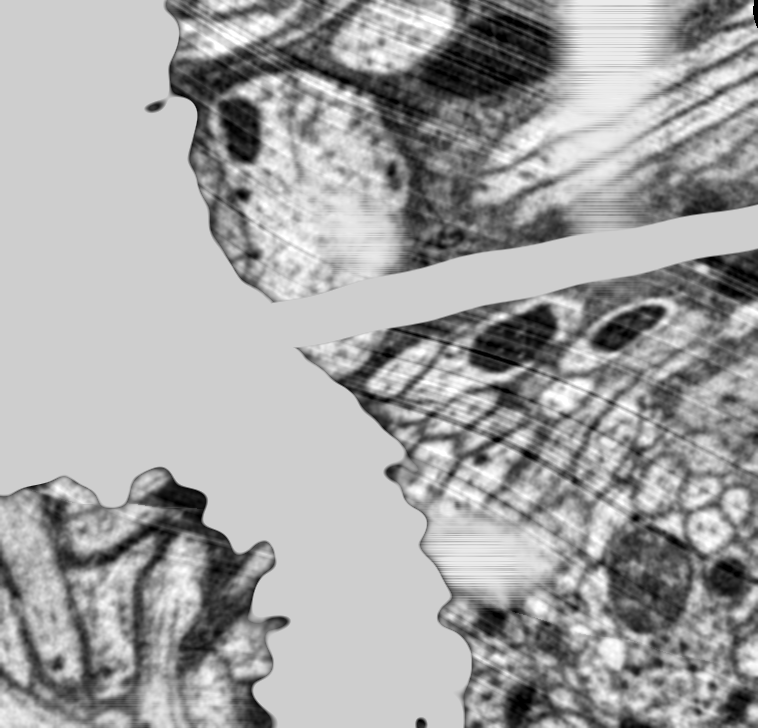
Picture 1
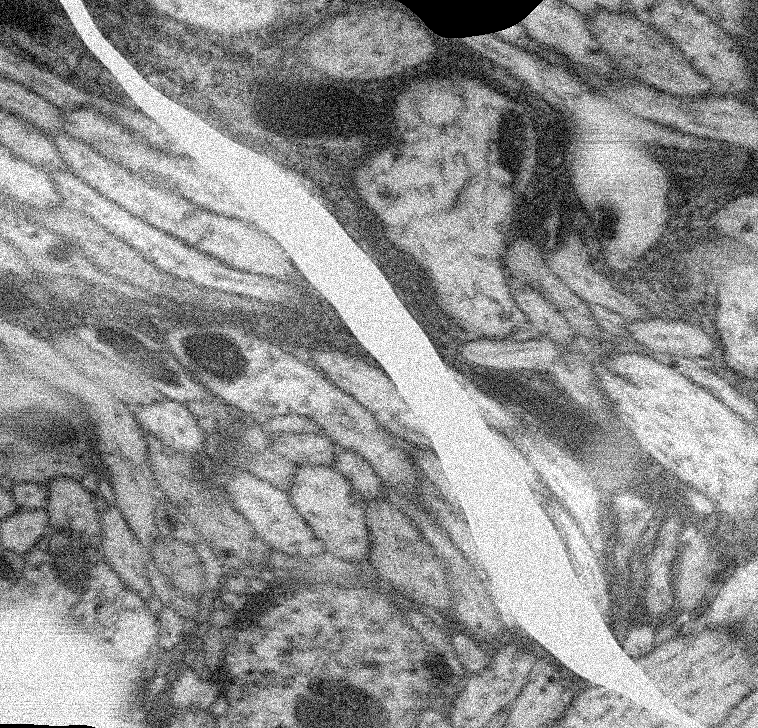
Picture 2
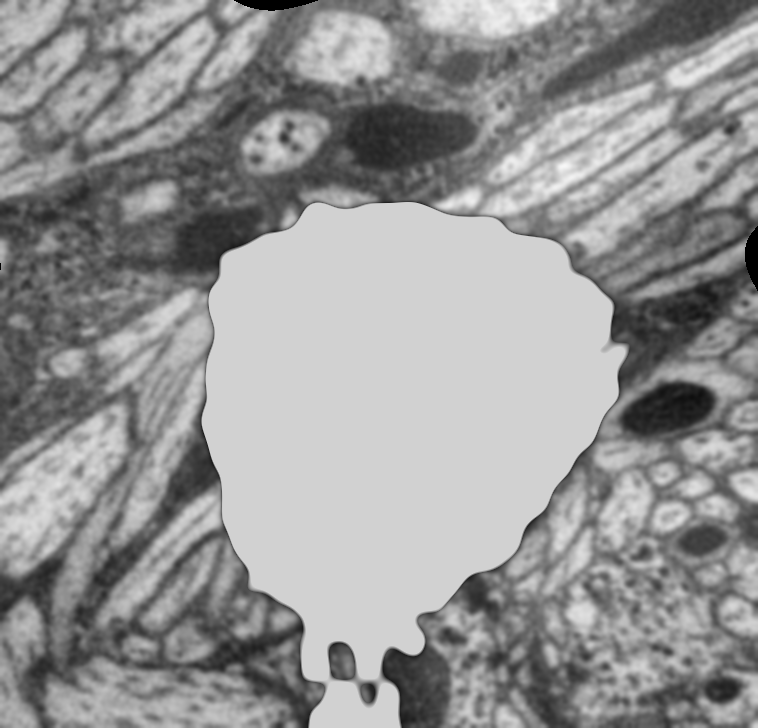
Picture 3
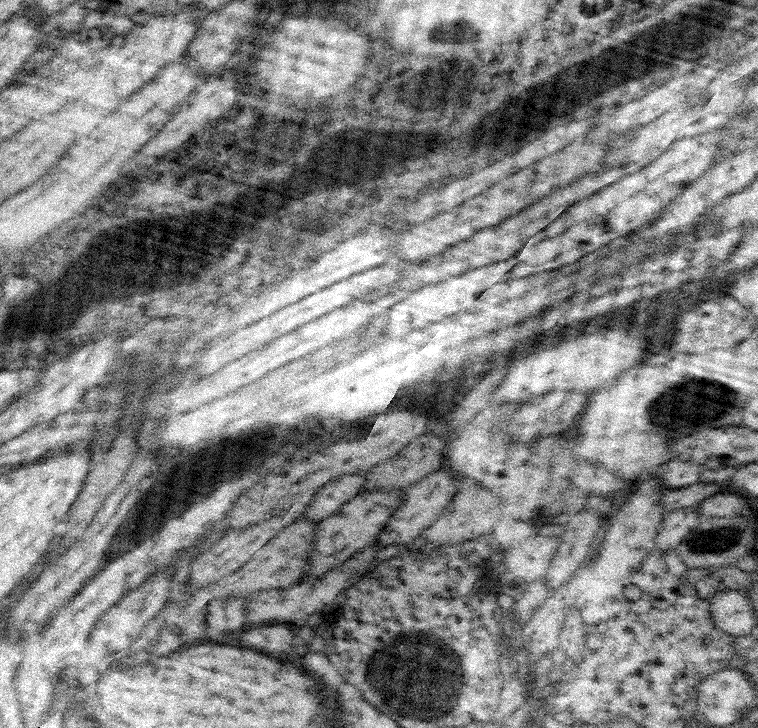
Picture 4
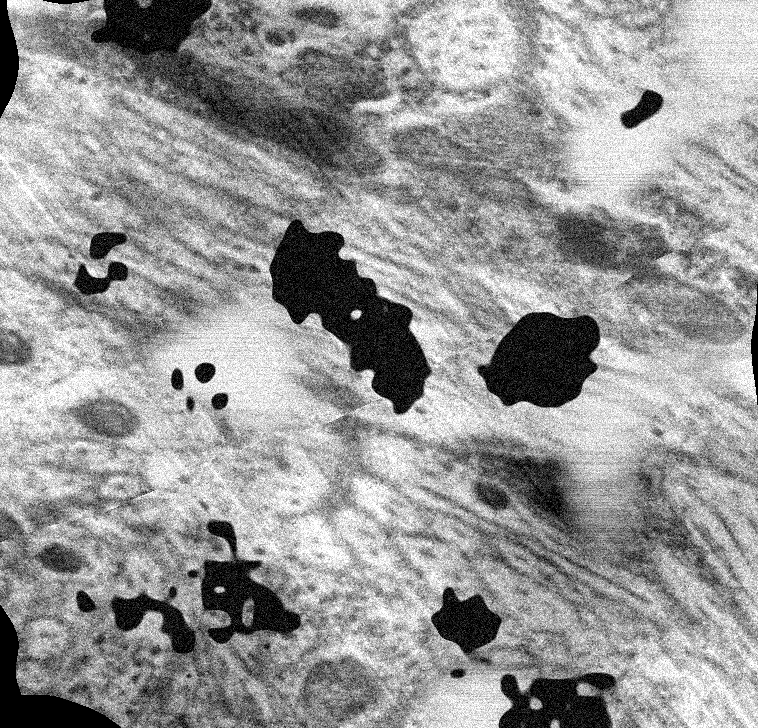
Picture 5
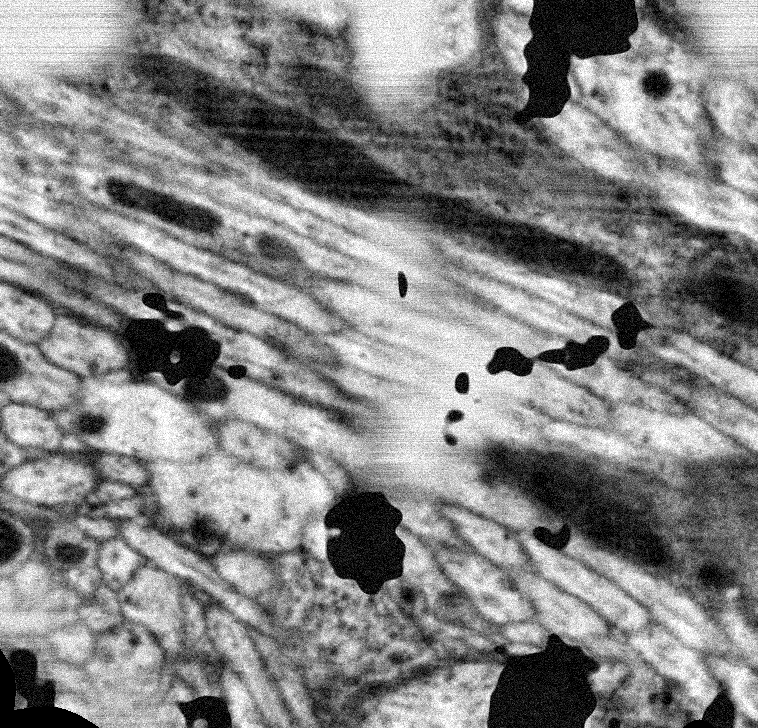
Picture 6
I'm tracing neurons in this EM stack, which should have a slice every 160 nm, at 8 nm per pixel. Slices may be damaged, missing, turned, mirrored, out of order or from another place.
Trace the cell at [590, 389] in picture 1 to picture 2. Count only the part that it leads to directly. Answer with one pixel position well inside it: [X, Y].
[169, 423]

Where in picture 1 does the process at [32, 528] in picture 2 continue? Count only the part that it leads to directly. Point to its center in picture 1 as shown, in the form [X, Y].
[707, 531]

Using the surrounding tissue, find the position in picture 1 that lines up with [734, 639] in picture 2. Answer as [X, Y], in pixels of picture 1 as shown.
[4, 719]

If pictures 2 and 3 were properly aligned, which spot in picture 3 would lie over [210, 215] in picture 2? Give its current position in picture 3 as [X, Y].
[511, 210]

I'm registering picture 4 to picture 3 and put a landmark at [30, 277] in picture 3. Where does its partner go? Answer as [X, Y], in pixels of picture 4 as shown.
[17, 286]

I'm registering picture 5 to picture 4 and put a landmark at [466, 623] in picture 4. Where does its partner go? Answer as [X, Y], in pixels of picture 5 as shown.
[292, 641]

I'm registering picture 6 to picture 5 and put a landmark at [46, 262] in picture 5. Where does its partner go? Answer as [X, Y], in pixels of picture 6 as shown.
[33, 267]

